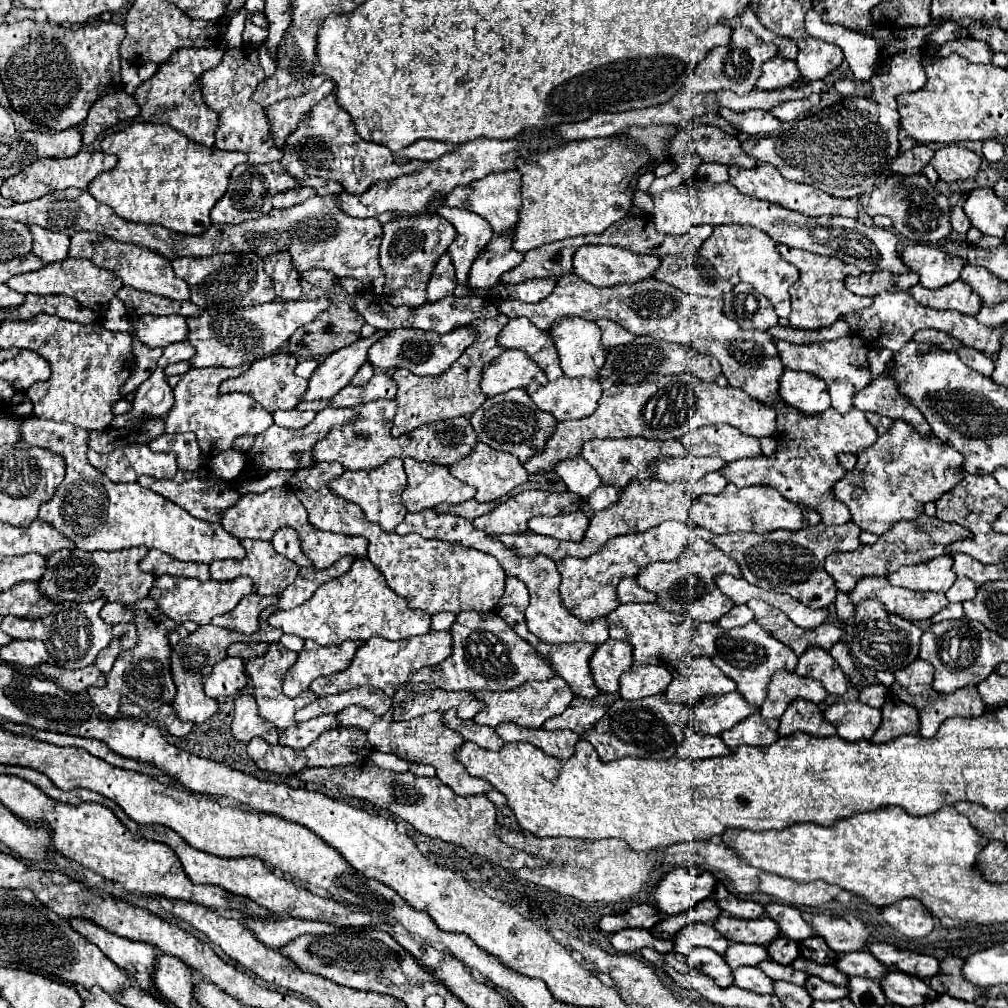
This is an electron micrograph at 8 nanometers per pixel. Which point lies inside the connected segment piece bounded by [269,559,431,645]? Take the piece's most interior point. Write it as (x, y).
(360, 604)

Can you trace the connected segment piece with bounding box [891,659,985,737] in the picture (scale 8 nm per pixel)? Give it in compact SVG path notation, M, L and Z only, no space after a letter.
M917 659L913 665L909 665L903 671L895 673L895 685L891 687L891 691L901 699L901 701L909 701L909 705L915 705L919 711L919 719L921 719L921 735L923 737L933 737L939 729L939 725L949 719L949 717L979 717L985 713L985 705L979 697L979 691L973 687L963 687L957 689L955 693L943 695L933 691L933 667L923 661Z

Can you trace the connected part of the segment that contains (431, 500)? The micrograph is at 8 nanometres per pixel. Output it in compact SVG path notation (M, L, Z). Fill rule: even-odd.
M405 459L405 473L409 483L403 491L403 505L407 511L417 513L443 501L463 503L475 497L475 489L453 477L443 465Z

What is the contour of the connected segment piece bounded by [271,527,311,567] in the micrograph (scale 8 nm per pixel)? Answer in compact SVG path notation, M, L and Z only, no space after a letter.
M283 527L273 536L271 543L279 554L285 555L289 561L297 563L299 567L311 565L309 557L301 549L301 541L297 537L297 531L293 527Z

